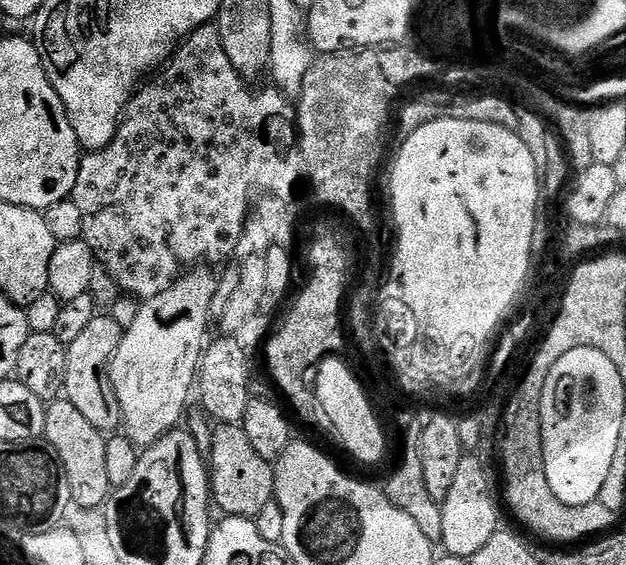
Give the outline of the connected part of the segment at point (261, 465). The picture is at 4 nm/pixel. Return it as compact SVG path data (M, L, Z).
M220 425L214 430L214 449L210 464L210 495L225 516L237 515L243 519L255 519L267 503L273 502L276 493L276 473L273 464L258 457L250 437L243 426Z

